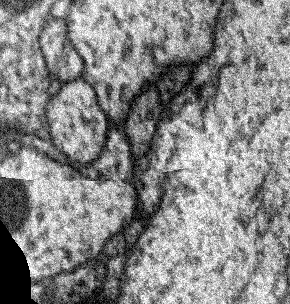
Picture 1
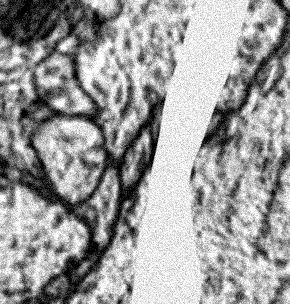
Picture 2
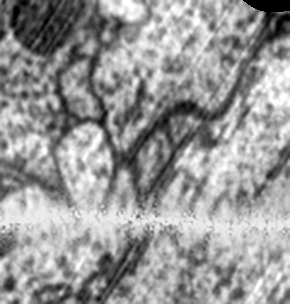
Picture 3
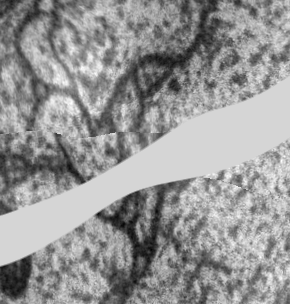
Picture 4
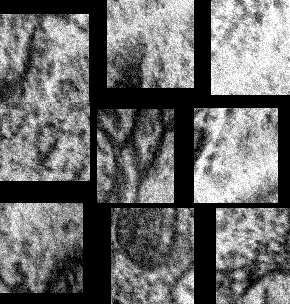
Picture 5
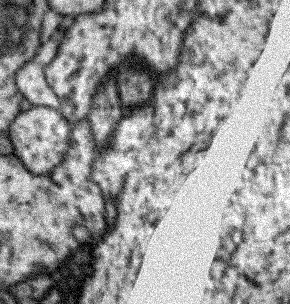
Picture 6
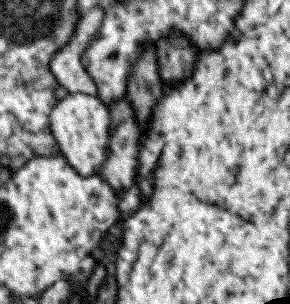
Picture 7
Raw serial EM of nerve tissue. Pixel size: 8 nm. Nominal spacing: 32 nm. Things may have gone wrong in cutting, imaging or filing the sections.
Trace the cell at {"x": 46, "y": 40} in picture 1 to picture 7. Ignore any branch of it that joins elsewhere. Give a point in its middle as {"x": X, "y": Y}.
{"x": 66, "y": 64}

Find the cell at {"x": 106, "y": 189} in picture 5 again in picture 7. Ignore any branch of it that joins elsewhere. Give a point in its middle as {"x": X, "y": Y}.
{"x": 79, "y": 124}

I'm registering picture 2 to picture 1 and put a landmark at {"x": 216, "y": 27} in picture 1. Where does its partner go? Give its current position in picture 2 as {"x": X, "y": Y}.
{"x": 251, "y": 84}

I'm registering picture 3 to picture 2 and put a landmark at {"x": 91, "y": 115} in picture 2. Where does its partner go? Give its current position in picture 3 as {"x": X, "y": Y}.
{"x": 96, "y": 117}

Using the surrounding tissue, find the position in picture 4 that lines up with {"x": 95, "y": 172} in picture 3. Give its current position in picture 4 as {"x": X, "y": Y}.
{"x": 102, "y": 152}

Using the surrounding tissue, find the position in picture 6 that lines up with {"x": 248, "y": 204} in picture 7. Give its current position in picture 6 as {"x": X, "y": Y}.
{"x": 254, "y": 262}

